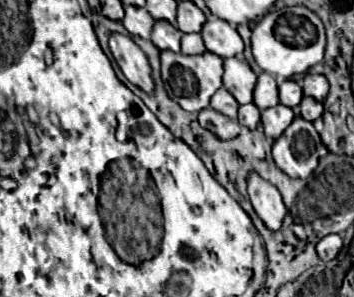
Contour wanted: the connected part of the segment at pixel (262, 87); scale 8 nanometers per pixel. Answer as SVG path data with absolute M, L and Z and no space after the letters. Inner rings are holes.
M261 73L257 77L257 85L253 89L253 103L263 111L269 107L275 107L279 103L279 93L277 93L277 83L269 73Z

